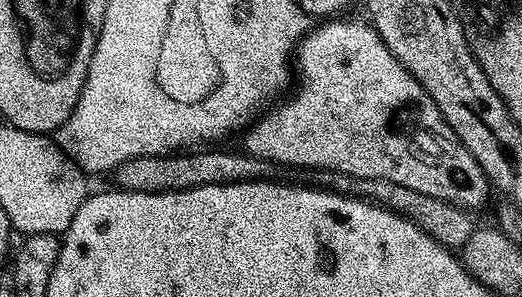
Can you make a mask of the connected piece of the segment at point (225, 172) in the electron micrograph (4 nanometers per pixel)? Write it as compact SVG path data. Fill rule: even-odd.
M191 150L186 154L164 154L162 156L138 156L120 164L113 173L113 179L119 183L116 185L124 192L180 192L197 186L266 180L274 177L277 172L276 165L270 160L250 156L245 150L238 150L239 152L207 151L211 150Z

